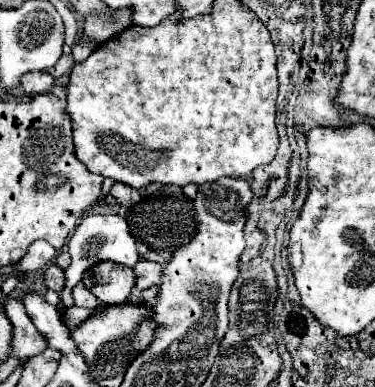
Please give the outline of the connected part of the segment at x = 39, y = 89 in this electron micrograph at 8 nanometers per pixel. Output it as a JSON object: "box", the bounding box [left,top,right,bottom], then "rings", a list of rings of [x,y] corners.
{"box":[20,73,54,95],"rings":[[[26,73],[22,79],[20,79],[20,85],[26,93],[30,95],[38,95],[38,93],[46,93],[52,89],[54,85],[54,77],[50,73]]]}

